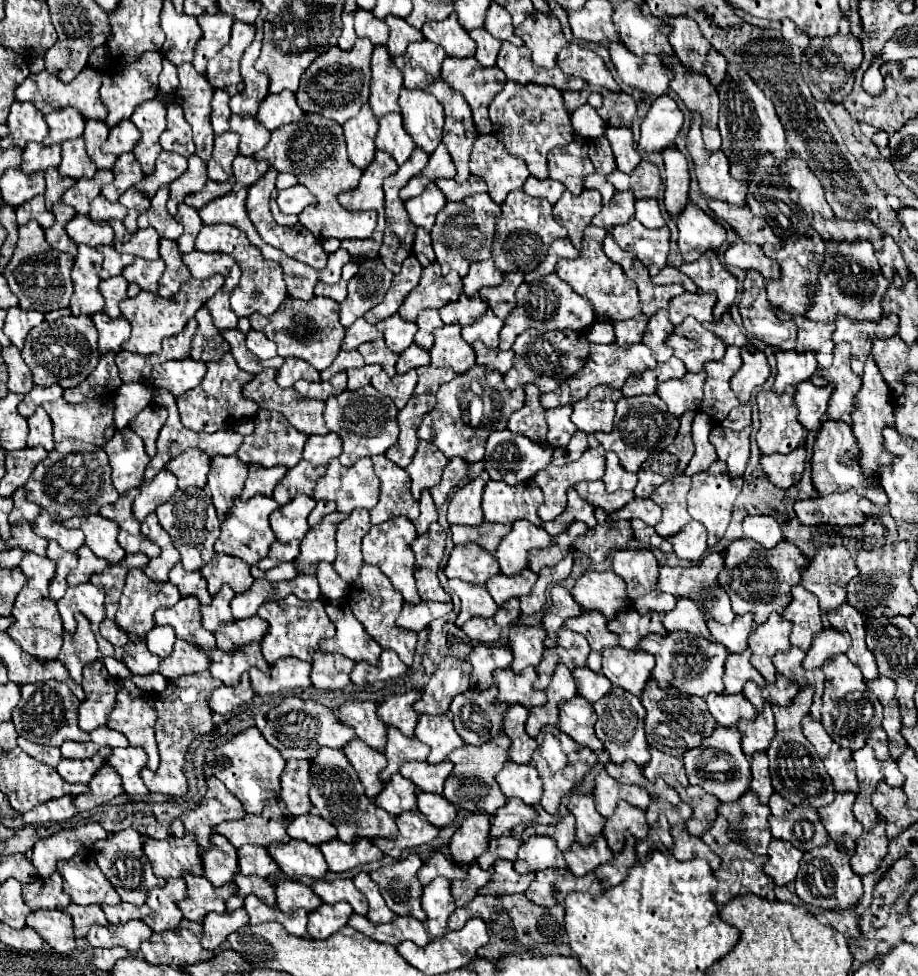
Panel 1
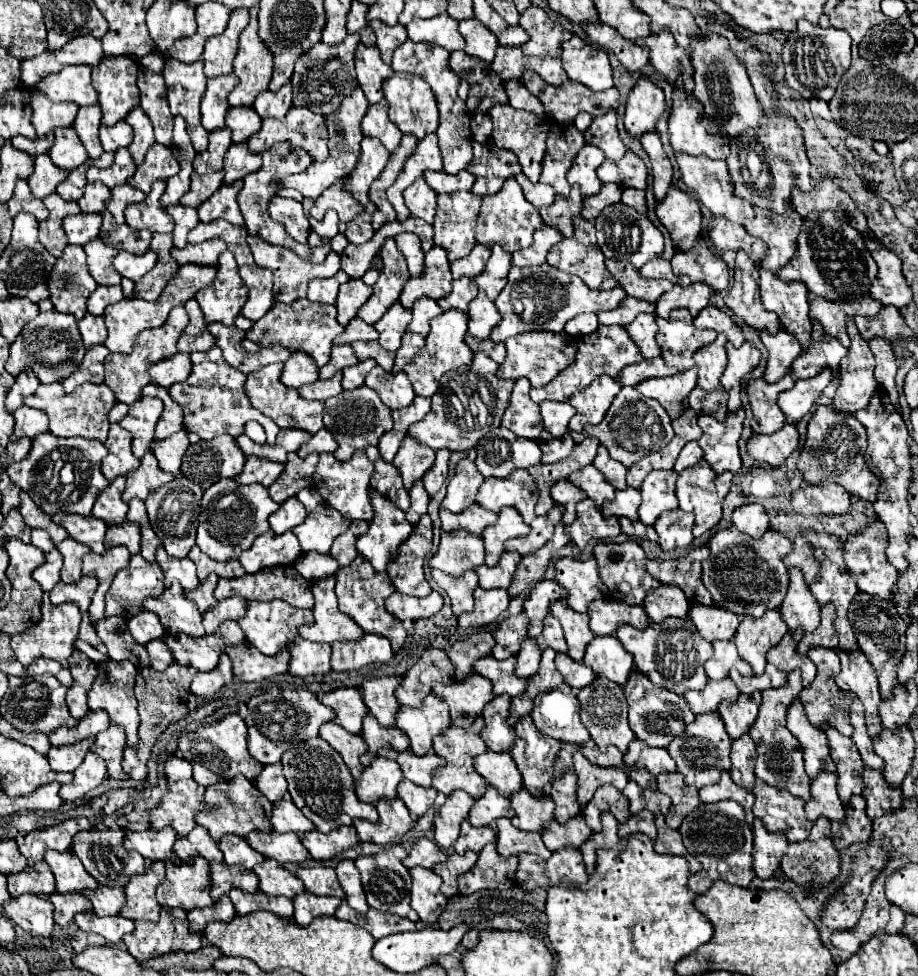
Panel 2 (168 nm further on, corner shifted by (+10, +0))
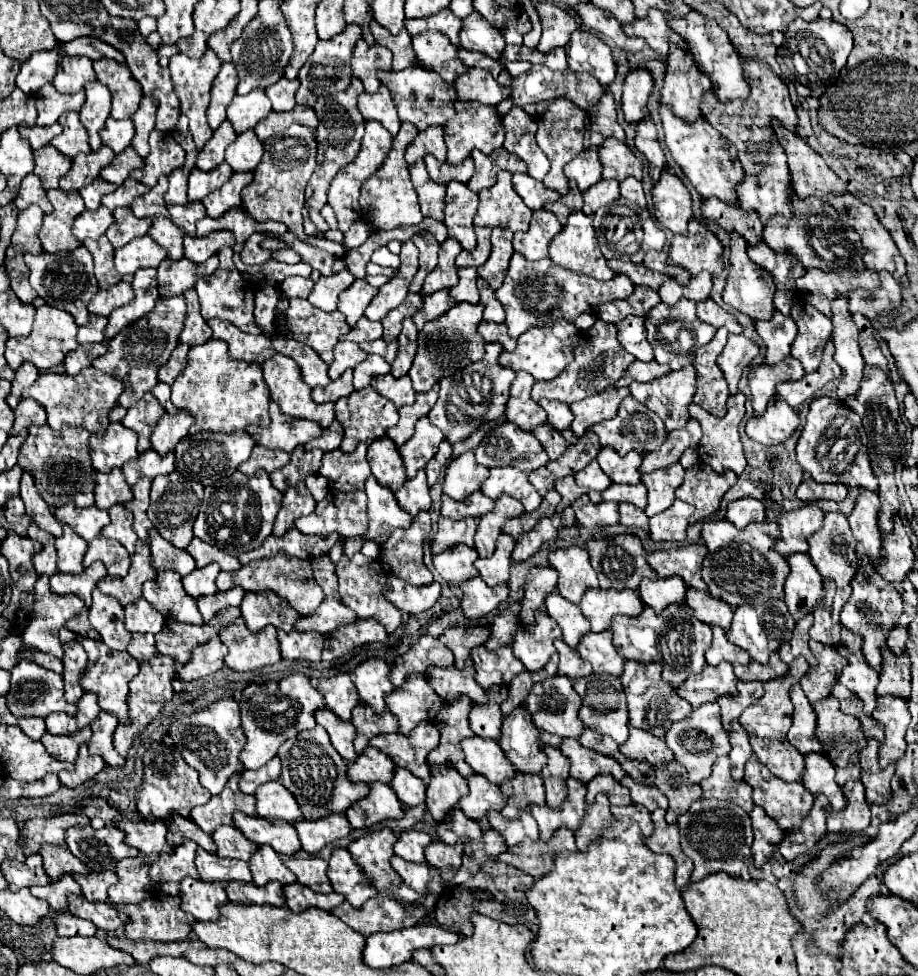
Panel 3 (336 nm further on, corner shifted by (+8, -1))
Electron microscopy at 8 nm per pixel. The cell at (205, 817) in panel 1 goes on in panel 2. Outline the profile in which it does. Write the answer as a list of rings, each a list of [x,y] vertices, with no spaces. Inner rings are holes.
[[[170,755],[164,761],[164,777],[168,779],[168,793],[162,797],[162,801],[150,811],[150,825],[154,825],[156,829],[164,829],[164,827],[172,827],[176,829],[178,835],[188,835],[194,829],[194,815],[196,811],[206,809],[204,805],[204,787],[198,785],[192,777],[192,765],[176,755]]]

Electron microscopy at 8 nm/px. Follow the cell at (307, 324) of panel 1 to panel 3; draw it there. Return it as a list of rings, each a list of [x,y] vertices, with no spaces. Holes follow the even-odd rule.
[[[292,298],[292,306],[288,306],[282,318],[280,334],[284,332],[292,332],[294,340],[306,342],[326,364],[332,364],[332,350],[338,338],[350,332],[350,326],[338,310],[316,310],[316,306],[312,306],[308,300]]]

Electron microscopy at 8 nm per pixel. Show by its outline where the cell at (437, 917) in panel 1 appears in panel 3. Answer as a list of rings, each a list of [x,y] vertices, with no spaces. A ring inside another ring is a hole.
[[[394,856],[392,858],[392,868],[404,878],[404,884],[410,886],[412,890],[426,894],[428,892],[428,882],[434,880],[440,872],[432,868],[430,864],[414,864],[414,862],[404,862],[402,858]]]

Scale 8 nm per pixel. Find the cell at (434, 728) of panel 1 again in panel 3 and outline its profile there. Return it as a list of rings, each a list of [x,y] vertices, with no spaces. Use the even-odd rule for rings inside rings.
[[[414,674],[402,688],[396,688],[386,696],[386,706],[398,718],[400,734],[410,734],[418,722],[432,720],[432,716],[444,706],[444,700],[434,694],[424,676]]]

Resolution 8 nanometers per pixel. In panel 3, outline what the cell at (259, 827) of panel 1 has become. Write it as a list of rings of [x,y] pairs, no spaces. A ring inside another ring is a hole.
[[[234,774],[228,778],[222,794],[216,794],[210,798],[210,802],[202,804],[202,806],[196,806],[192,812],[190,812],[190,818],[206,832],[206,834],[214,834],[214,830],[222,824],[234,824],[234,818],[232,814],[238,810],[238,812],[244,812],[244,814],[250,814],[254,816],[256,810],[256,798],[250,796],[250,794],[242,794],[238,790],[238,782],[240,782],[240,774]]]

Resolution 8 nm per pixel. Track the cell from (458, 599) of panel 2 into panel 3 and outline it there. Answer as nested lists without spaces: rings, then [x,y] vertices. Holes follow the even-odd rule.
[[[454,546],[452,550],[434,556],[434,568],[448,582],[452,592],[460,594],[460,584],[466,582],[466,578],[474,578],[478,574],[478,570],[474,568],[476,558],[478,552],[474,552],[472,548]]]

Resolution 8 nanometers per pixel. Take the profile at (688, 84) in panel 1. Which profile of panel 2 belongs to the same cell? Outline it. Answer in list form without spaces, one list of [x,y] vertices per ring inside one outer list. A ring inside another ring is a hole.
[[[664,29],[660,33],[652,33],[644,39],[640,39],[640,43],[648,47],[650,63],[656,67],[658,73],[662,73],[666,77],[668,83],[674,83],[676,79],[682,77],[686,93],[692,93],[694,69],[690,65],[690,57],[684,49],[680,49],[676,45],[670,31]]]

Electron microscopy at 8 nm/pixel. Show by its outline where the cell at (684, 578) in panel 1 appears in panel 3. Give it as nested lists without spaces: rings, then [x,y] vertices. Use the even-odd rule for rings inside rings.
[[[688,544],[688,546],[674,548],[674,550],[648,554],[646,560],[650,568],[658,572],[660,578],[682,576],[686,586],[694,590],[706,590],[706,582],[702,582],[702,576],[700,576],[704,556],[706,556],[704,544]]]

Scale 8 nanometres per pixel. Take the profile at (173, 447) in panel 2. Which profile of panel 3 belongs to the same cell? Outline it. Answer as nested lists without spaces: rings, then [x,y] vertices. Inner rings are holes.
[[[180,410],[176,416],[164,414],[158,420],[158,424],[150,436],[152,448],[158,450],[158,454],[174,452],[174,446],[188,434],[192,424],[194,424],[194,418],[186,410]]]

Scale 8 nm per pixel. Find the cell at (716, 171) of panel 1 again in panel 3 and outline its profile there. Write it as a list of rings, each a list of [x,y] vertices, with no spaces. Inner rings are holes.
[[[672,48],[666,60],[666,80],[662,88],[662,102],[672,108],[678,118],[696,122],[702,118],[702,98],[712,90],[710,78],[698,70],[692,54]]]

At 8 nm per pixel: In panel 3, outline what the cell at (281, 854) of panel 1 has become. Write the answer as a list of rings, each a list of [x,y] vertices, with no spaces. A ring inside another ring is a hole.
[[[240,812],[234,814],[234,822],[242,830],[242,834],[258,846],[270,844],[282,856],[294,856],[300,850],[300,840],[292,824],[286,822],[272,824],[260,816],[246,816]]]

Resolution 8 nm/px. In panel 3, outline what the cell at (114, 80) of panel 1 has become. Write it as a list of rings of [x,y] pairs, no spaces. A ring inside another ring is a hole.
[[[100,58],[94,62],[94,72],[98,80],[112,92],[112,118],[130,118],[142,100],[142,88],[134,80],[126,64],[112,58]]]

